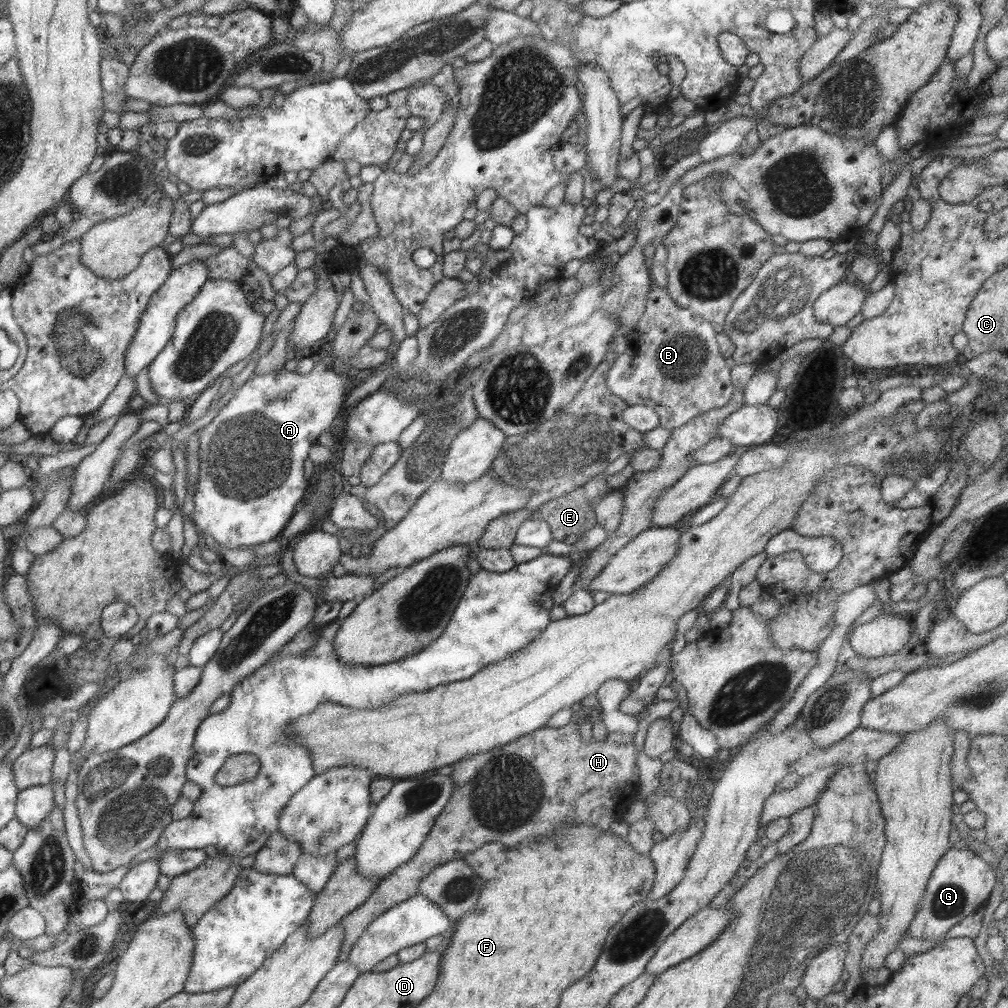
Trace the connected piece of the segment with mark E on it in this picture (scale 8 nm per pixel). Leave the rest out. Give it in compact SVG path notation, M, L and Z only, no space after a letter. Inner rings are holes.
M605 474L595 475L570 493L540 504L537 510L530 515L530 519L546 522L551 530L551 538L553 540L569 545L574 544L587 530L591 530L593 525L596 524L594 508L589 505L589 502L593 498L599 498L599 496L607 494L607 492L609 492L609 489L607 488L607 483L605 483Z

